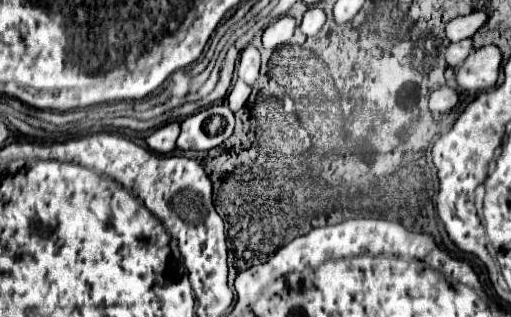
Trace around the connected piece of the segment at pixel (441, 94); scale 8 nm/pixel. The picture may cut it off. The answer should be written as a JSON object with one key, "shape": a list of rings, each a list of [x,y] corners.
{"shape":[[[443,86],[443,88],[439,88],[439,90],[435,90],[431,94],[431,98],[429,98],[429,110],[431,112],[447,112],[447,110],[451,110],[457,104],[457,100],[459,100],[457,92],[453,88]]]}

